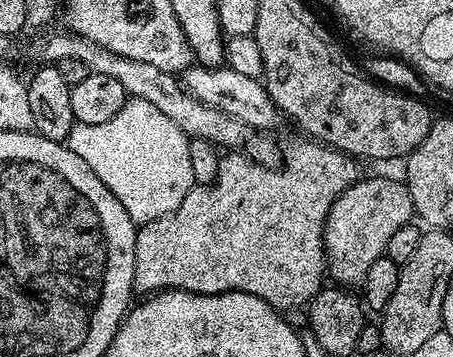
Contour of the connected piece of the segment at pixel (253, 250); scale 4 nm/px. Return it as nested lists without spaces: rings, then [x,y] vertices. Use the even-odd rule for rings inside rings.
[[[314,139],[289,142],[283,149],[283,169],[270,169],[270,164],[256,161],[242,151],[224,152],[213,184],[196,185],[181,199],[177,211],[138,226],[135,289],[143,295],[164,289],[184,289],[187,293],[205,295],[241,291],[265,299],[280,311],[302,310],[324,288],[327,253],[323,249],[323,228],[333,203],[352,183],[360,180],[359,165],[350,153],[340,153]]]

